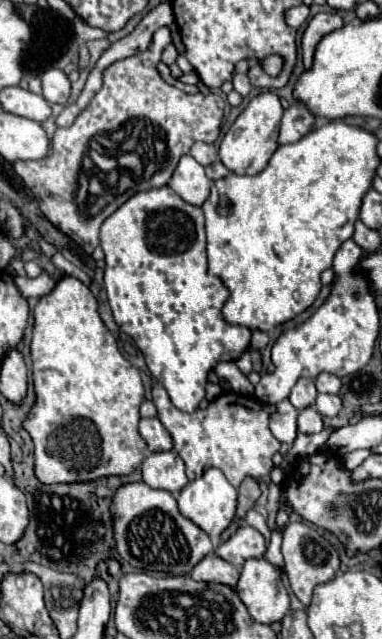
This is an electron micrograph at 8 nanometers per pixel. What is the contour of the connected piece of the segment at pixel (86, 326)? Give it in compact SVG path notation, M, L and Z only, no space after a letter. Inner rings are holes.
M64 277L46 297L38 301L33 317L30 355L36 405L30 411L30 419L24 421L24 427L34 441L36 477L42 483L74 483L132 473L144 459L144 439L138 433L138 409L144 399L144 385L138 369L124 359L118 351L116 339L104 327L94 295L82 281ZM68 423L72 423L72 433L54 433Z

